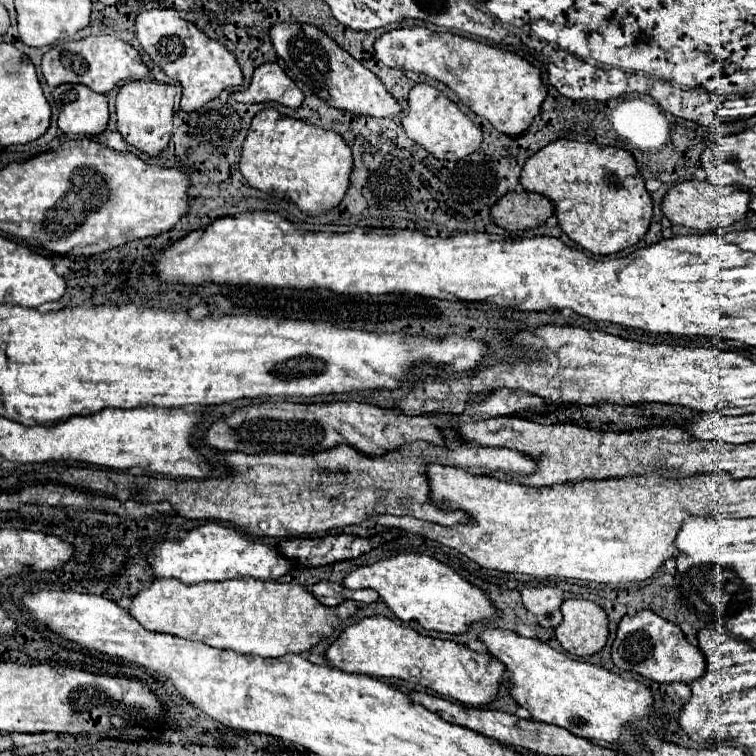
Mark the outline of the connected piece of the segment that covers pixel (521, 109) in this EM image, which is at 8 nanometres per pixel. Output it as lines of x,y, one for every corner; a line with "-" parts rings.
424,26
392,30
376,40
374,50
378,60
390,68
426,74
442,82
476,116
486,118
498,132
508,136
518,136
528,130
530,122
540,114
540,106
548,94
540,70
518,54
450,32
432,32

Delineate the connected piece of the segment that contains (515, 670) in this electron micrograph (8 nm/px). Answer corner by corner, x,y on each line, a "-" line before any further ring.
498,628
484,630
480,640
494,658
504,662
514,700
538,722
562,726
586,740
616,742
626,726
652,714
652,692
634,678
622,678
606,668
556,652
540,640
530,640

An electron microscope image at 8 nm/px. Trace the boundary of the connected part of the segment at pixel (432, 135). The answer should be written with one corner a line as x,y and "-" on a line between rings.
418,84
410,90
408,104
410,104
410,110
408,110
408,116
402,118
402,126
408,138
418,142
422,148
426,148
434,158
462,160
480,148
480,142
482,142
480,128
476,128
472,120
464,116
460,108
454,102
450,102
440,90
428,84

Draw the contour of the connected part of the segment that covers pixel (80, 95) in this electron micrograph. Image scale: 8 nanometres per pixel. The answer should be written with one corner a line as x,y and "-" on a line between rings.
62,84
52,92
60,116
58,128
64,134
92,134
98,136
108,126
106,96
88,90
82,84

